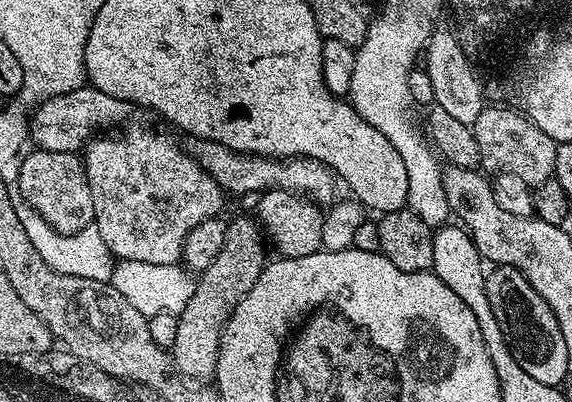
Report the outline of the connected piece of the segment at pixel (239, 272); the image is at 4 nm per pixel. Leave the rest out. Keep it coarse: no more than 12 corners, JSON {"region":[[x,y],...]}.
{"region":[[254,218],[228,222],[169,348],[184,379],[214,376],[223,327],[267,266]]}

